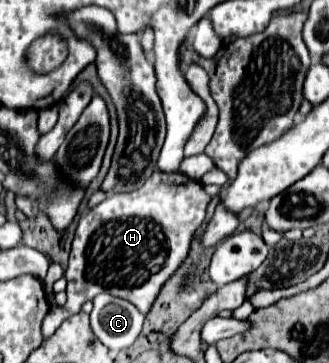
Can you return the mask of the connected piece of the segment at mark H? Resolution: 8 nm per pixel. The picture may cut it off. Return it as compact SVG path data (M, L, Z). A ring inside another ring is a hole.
M155 173L145 181L143 187L135 189L133 193L111 193L103 203L93 207L87 215L81 217L75 239L71 245L71 255L69 255L69 267L65 271L67 279L67 303L61 309L51 309L41 325L43 339L51 337L53 331L71 315L79 313L81 305L85 301L91 301L99 293L109 293L121 299L127 299L133 303L143 315L147 315L161 293L163 285L175 275L175 271L181 267L181 263L187 259L191 241L195 231L201 227L205 221L207 205L211 197L205 193L203 185L195 179L189 179L187 175L181 173Z

